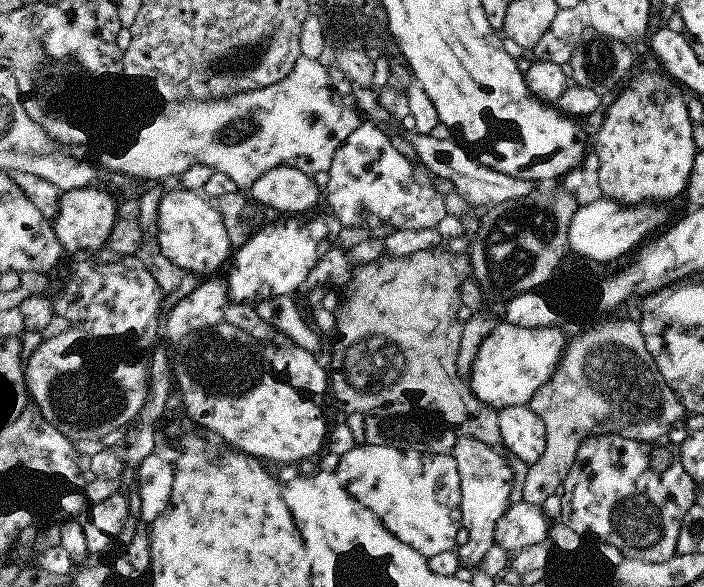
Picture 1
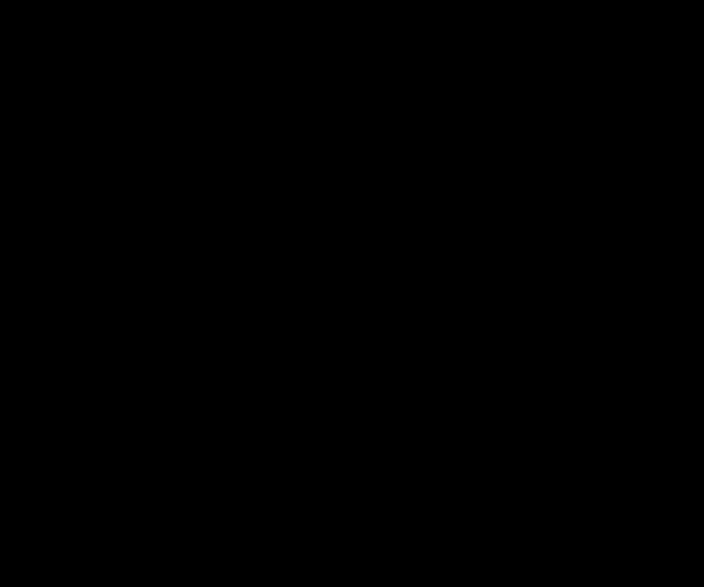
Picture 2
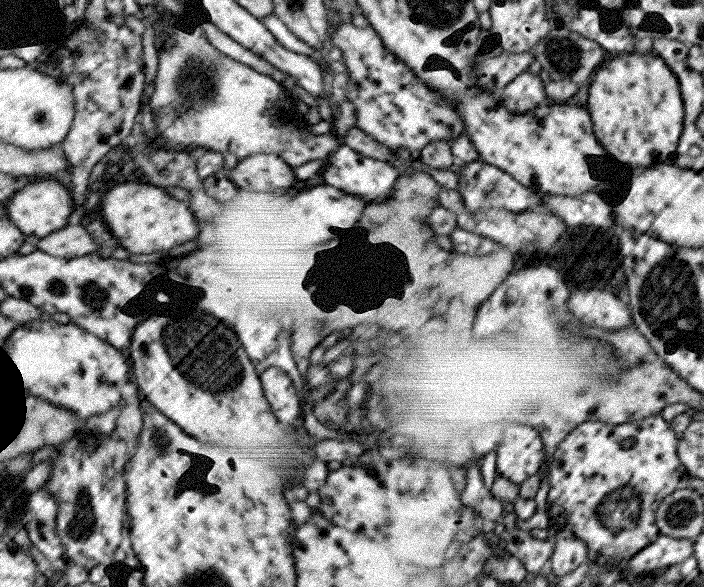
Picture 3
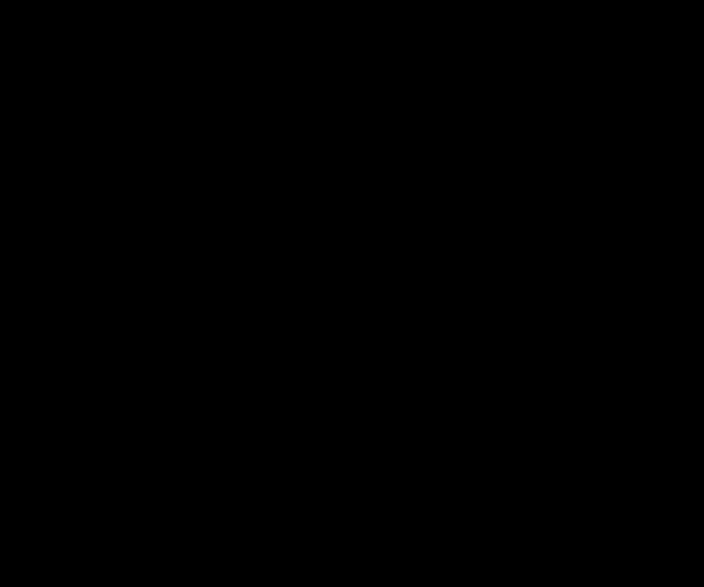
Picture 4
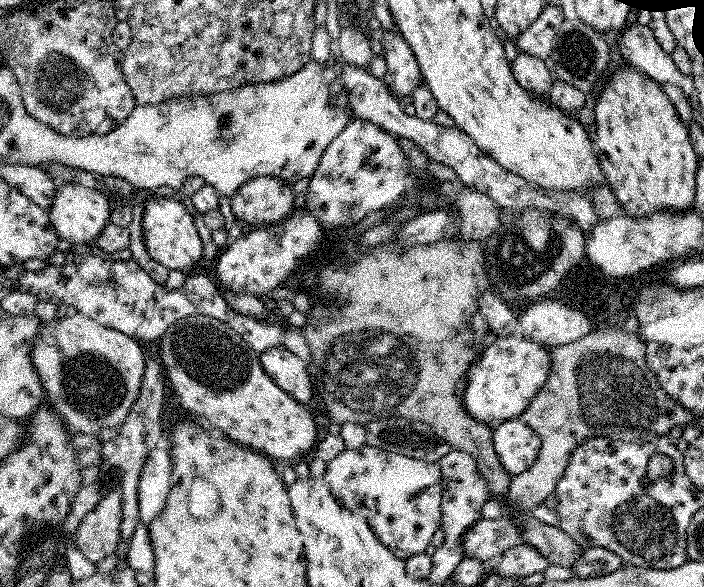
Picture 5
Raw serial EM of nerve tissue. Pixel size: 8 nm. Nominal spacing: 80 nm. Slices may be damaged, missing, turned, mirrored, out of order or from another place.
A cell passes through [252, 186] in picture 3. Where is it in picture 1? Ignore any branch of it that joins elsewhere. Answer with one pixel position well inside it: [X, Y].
[288, 190]

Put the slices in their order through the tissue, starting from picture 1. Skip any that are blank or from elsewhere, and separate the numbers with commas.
1, 5, 3

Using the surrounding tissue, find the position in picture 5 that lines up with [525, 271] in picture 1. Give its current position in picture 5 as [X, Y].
[537, 280]

